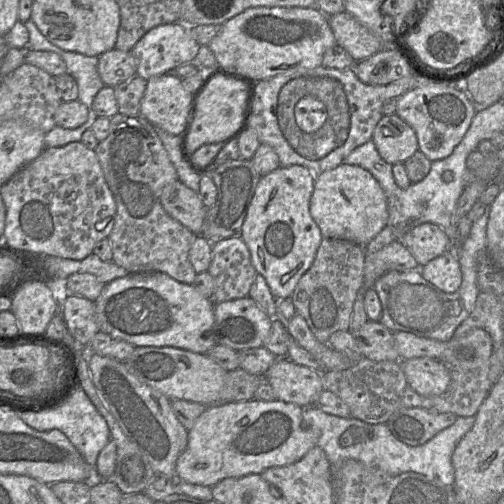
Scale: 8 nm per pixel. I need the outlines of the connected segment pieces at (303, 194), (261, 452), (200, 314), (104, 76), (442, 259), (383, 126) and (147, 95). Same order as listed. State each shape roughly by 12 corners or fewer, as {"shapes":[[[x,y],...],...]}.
{"shapes":[[[307,167],[261,176],[242,225],[258,274],[292,296],[323,239]],[[283,401],[208,406],[176,480],[212,487],[299,461],[320,431]],[[164,272],[129,273],[94,302],[99,331],[206,354],[214,304]],[[113,48],[98,57],[104,85],[115,88],[136,75],[131,51]],[[452,248],[419,269],[445,293],[460,288],[462,273]],[[382,116],[372,141],[382,159],[404,163],[419,150],[414,129]],[[178,76],[147,80],[139,114],[180,135],[191,98]]]}

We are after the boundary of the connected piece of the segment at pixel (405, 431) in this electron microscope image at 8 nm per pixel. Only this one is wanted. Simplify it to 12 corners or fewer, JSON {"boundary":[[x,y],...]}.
{"boundary":[[405,408],[386,422],[409,446],[423,445],[457,419],[453,413]]}

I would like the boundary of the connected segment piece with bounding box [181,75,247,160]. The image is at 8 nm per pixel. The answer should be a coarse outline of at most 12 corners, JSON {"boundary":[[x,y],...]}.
{"boundary":[[217,75],[199,88],[183,158],[241,124],[246,84]]}

